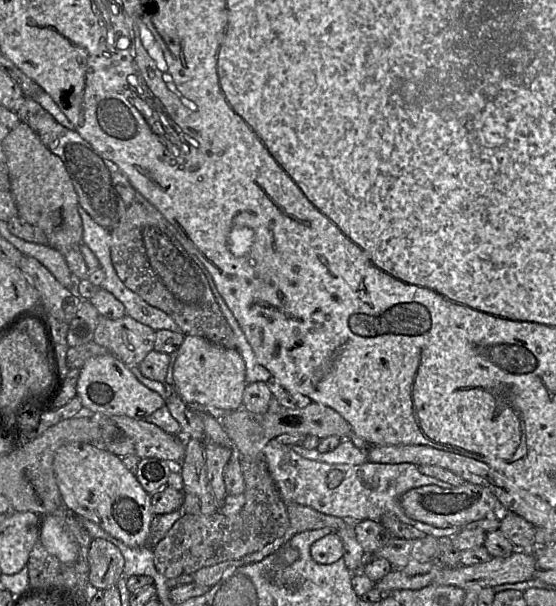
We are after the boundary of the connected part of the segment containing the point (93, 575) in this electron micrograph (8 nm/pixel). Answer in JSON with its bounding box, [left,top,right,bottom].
[88,539,124,590]

